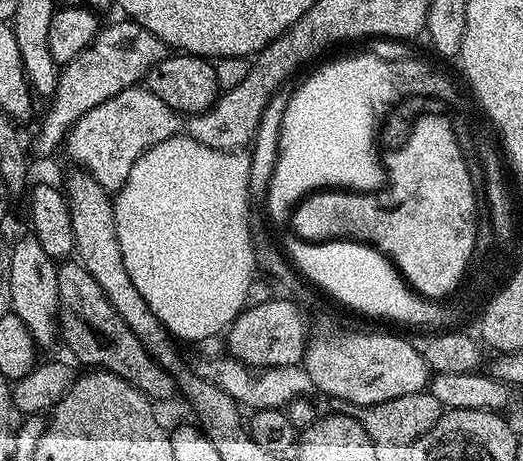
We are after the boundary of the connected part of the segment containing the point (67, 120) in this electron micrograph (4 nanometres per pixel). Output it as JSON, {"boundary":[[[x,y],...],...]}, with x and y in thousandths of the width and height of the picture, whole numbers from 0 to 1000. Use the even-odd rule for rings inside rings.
{"boundary":[[[231,43],[207,59],[189,63],[185,78],[138,134],[124,137],[111,169],[109,191],[98,215],[99,230],[86,247],[76,282],[67,291],[59,332],[73,343],[92,343],[124,310],[126,293],[147,258],[174,241],[185,226],[262,184],[277,171],[281,156],[323,119],[323,102],[312,98],[304,82],[247,43]]]}

